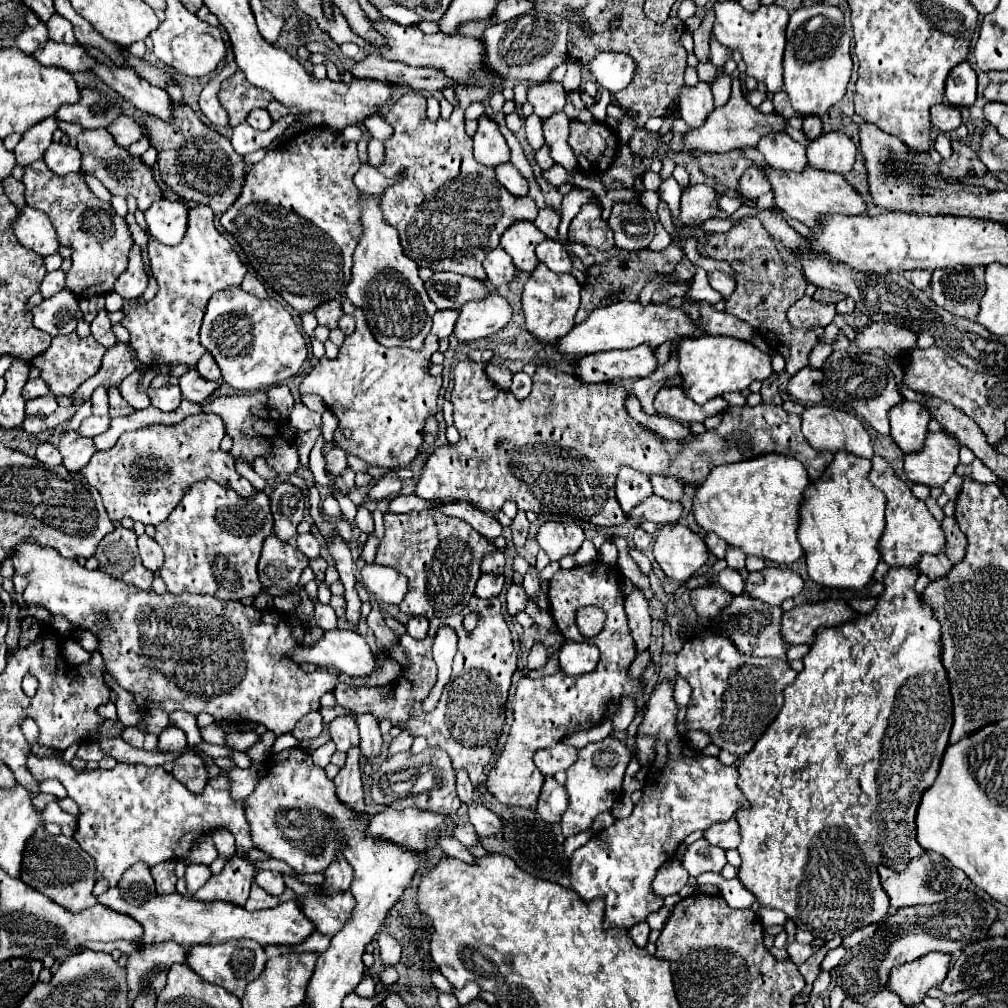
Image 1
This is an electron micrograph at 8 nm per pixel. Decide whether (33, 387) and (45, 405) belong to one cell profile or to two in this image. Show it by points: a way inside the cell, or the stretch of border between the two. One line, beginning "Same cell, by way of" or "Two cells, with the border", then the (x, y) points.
Two cells, with the border (27, 400), (37, 399), (38, 397), (43, 397), (44, 395), (47, 395), (51, 392)

